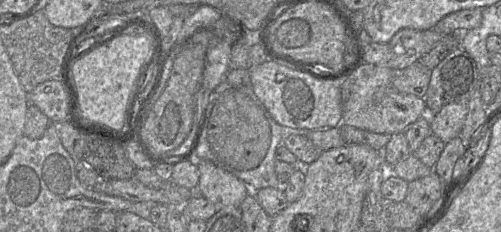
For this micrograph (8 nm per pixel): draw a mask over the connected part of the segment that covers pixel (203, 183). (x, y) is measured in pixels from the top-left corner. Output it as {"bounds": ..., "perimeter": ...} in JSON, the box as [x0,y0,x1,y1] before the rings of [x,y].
{"bounds":[196,161,248,211],"perimeter":[[[199,161],[198,169],[196,193],[212,202],[217,211],[224,207],[240,207],[248,195],[248,186],[243,181],[210,161]]]}

